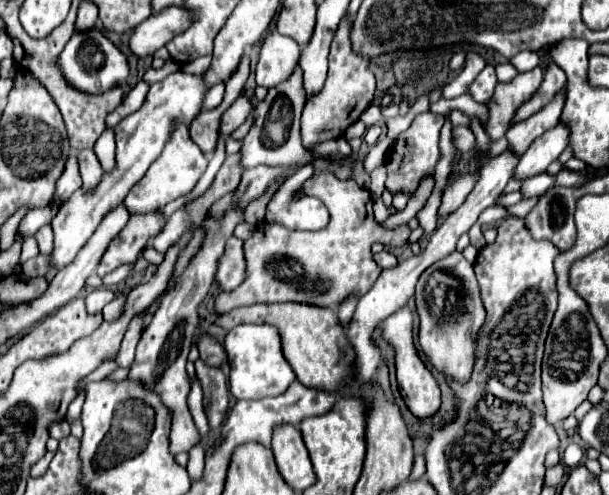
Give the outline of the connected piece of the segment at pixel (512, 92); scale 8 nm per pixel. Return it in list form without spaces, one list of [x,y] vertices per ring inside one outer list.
[[[537,66],[529,72],[517,74],[513,78],[513,82],[509,82],[509,84],[497,84],[495,94],[489,102],[489,118],[491,120],[487,126],[487,134],[493,140],[505,136],[517,108],[539,90],[541,82],[543,82],[543,70]]]

